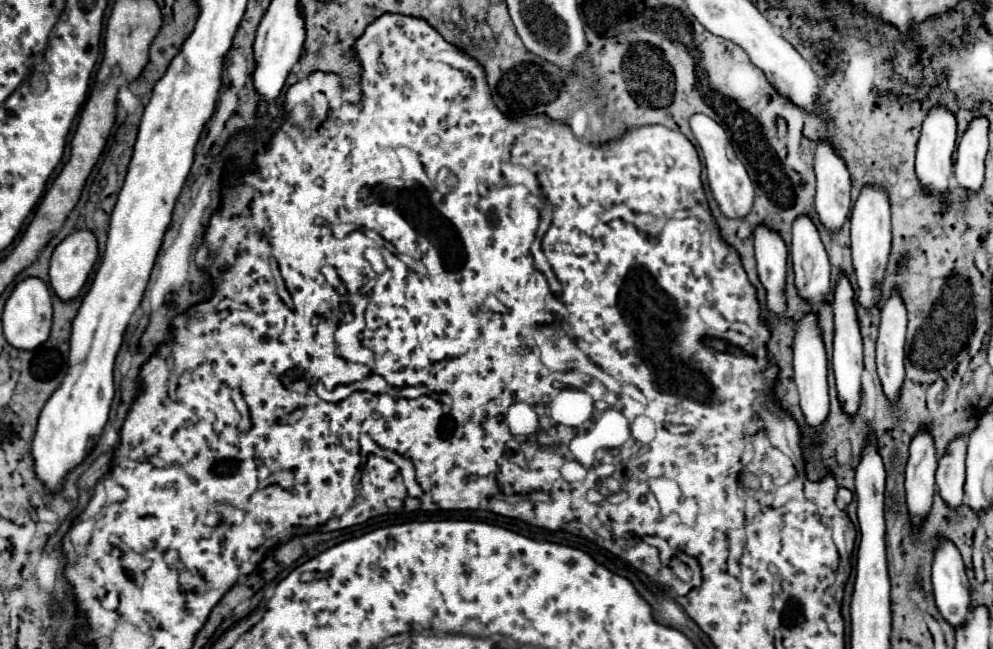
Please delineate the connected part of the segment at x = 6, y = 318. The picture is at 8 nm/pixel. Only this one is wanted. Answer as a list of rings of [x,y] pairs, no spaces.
[[[34,276],[18,282],[6,300],[2,322],[4,322],[4,338],[14,348],[20,348],[20,350],[38,348],[42,342],[46,342],[52,326],[52,296],[50,296],[49,287],[40,278],[34,278]]]

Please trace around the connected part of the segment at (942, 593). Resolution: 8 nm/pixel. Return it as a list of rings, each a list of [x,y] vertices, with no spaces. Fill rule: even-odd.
[[[940,538],[932,562],[934,600],[940,614],[954,626],[962,626],[970,604],[970,584],[964,572],[962,556],[954,542]]]

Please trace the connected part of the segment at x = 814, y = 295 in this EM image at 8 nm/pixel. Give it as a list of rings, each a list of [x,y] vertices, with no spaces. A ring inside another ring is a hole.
[[[806,214],[794,220],[790,254],[798,294],[810,302],[822,302],[830,292],[830,262],[818,228]]]

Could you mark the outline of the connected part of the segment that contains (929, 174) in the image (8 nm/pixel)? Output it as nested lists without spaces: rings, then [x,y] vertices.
[[[932,106],[926,120],[922,122],[918,152],[916,152],[916,174],[928,190],[932,190],[932,192],[948,190],[948,178],[954,168],[954,164],[952,164],[954,148],[956,148],[956,118],[954,118],[954,114],[944,106]]]

